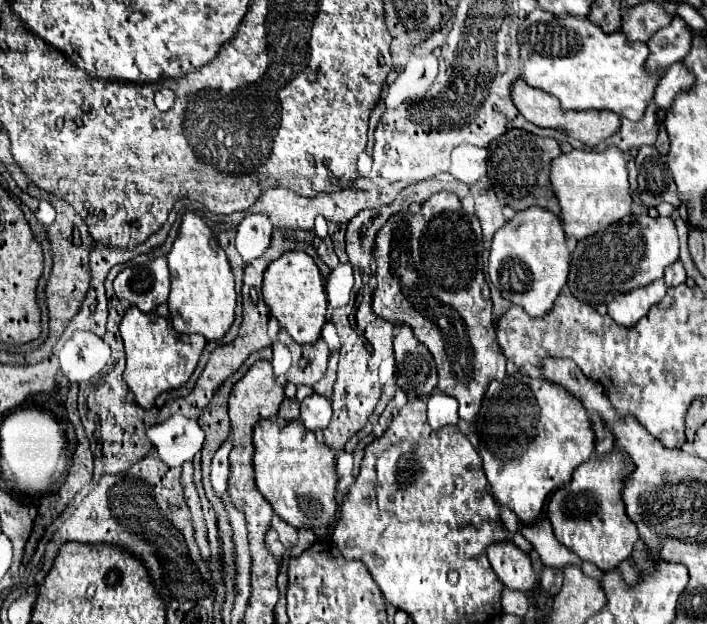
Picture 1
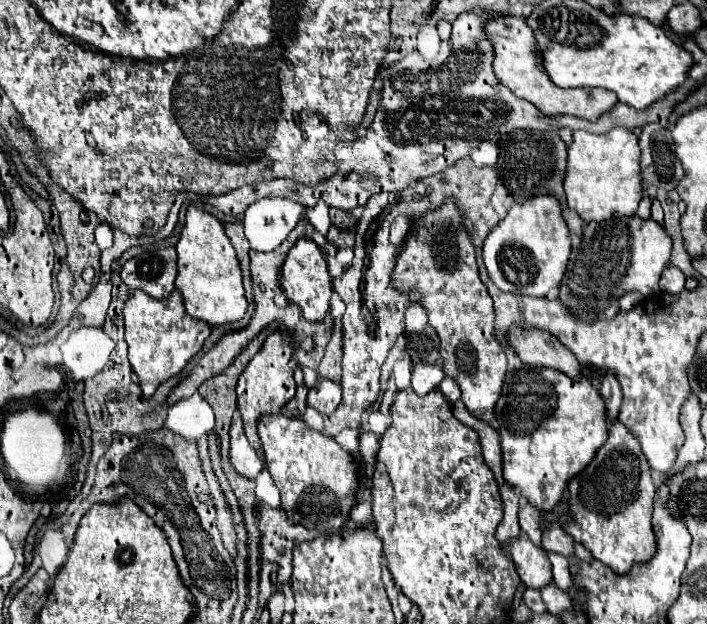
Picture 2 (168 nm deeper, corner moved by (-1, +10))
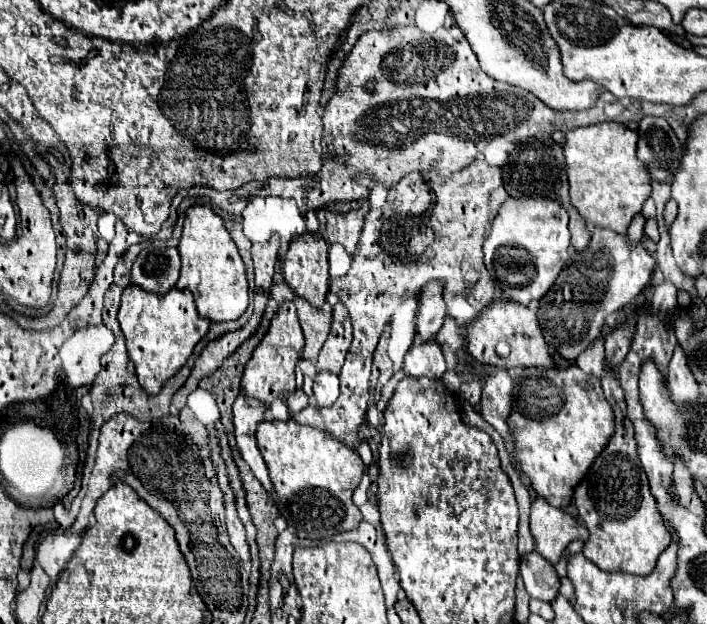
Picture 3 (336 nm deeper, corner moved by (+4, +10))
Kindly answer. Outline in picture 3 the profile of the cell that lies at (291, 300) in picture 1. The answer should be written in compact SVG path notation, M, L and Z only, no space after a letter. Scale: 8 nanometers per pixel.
M303 234L291 240L283 258L283 278L311 306L321 308L329 290L327 244L319 236Z

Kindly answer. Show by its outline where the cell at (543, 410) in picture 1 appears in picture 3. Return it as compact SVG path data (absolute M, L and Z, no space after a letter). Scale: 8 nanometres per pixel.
M577 366L561 370L527 368L525 372L533 372L533 376L527 374L517 378L513 390L513 406L507 418L507 426L515 446L515 458L519 462L519 470L531 480L531 488L535 490L535 494L539 498L545 498L551 506L563 508L571 502L573 488L585 476L585 472L613 434L613 410L603 396L601 380L585 374Z

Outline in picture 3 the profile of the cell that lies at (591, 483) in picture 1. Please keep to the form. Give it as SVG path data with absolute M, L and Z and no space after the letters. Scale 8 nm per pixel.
M603 374L603 390L609 406L615 412L615 432L603 452L595 458L587 476L575 486L573 502L579 510L579 520L589 530L589 540L583 546L583 556L605 572L649 574L657 556L671 544L669 528L665 526L657 502L649 490L647 474L637 458L635 430L629 418L623 416L623 390L613 374Z

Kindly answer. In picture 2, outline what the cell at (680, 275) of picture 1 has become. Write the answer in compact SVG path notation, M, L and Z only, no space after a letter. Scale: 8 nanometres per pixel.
M666 266L664 272L662 272L662 278L660 278L660 290L668 292L668 294L678 294L684 290L684 282L686 278L682 276L682 272L676 268L676 266Z

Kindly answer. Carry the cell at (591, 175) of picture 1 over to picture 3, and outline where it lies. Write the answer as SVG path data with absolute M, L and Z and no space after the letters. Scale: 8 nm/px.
M603 122L567 132L563 150L567 158L569 196L571 204L589 224L625 234L633 216L641 212L651 192L651 178L645 164L635 156L637 140L637 132L619 122Z

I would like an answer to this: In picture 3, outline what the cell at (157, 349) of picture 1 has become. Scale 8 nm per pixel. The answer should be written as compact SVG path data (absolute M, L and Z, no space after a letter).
M129 284L121 296L117 320L127 340L129 360L135 364L139 384L147 394L159 394L161 386L173 374L177 374L177 370L191 356L195 344L209 330L209 320L197 314L193 306L193 296L177 288L173 288L165 296L157 296L141 290L139 286Z

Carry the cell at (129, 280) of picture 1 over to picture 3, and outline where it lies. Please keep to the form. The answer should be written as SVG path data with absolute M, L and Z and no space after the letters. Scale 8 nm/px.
M177 248L141 250L131 268L131 282L157 296L167 294L179 278Z

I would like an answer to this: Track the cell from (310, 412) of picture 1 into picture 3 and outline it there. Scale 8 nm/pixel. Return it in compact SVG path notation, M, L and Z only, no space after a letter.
M319 372L315 376L313 394L315 394L317 408L333 406L333 402L339 396L339 378L335 374L329 374L329 372Z

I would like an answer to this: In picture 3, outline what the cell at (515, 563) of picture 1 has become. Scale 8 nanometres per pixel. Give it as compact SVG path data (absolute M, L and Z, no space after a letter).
M531 552L523 554L519 562L519 572L525 582L525 588L531 598L539 598L551 602L559 592L559 576L541 554Z

